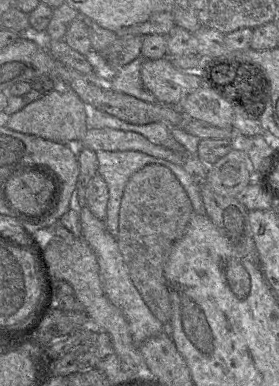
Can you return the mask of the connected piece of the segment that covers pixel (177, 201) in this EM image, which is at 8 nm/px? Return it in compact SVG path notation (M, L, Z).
M145 165L130 177L124 188L116 241L132 283L153 315L164 325L168 325L172 314L164 276L165 263L193 214L185 189L171 170L163 165Z

